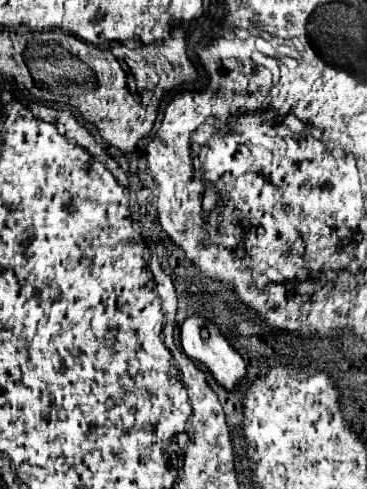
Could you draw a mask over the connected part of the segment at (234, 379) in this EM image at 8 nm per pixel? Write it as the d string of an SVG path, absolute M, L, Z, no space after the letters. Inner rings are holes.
M187 317L181 325L181 345L183 351L191 359L201 361L225 389L233 389L245 377L245 361L215 323L207 323L203 331L197 317Z

